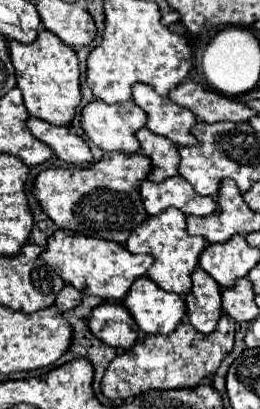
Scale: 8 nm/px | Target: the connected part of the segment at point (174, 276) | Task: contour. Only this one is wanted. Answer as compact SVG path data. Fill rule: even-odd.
M167 209L159 215L145 219L127 239L125 249L129 253L149 253L153 255L153 265L149 269L149 279L155 281L161 289L185 295L191 289L191 271L197 267L201 251L207 247L207 239L191 237L185 231L185 215L175 209Z

